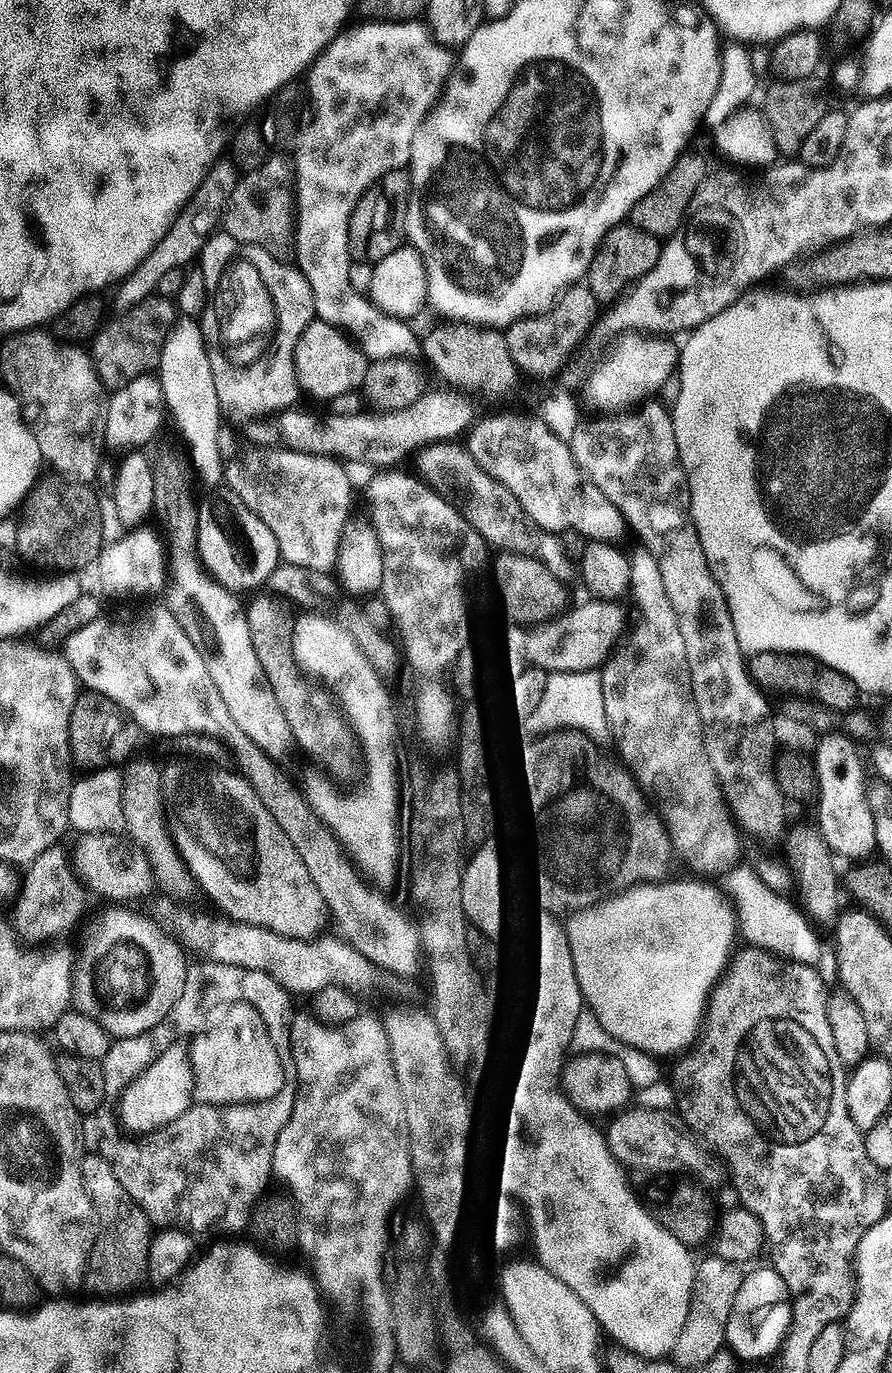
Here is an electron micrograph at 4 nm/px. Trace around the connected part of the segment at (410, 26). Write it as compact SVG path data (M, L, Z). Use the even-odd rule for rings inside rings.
M369 19L368 24L356 24L345 27L343 32L339 32L329 44L320 51L320 55L313 60L308 67L306 81L308 80L308 92L306 88L306 100L312 103L312 117L308 120L308 125L301 127L294 137L294 149L296 148L296 160L294 159L294 252L296 248L295 267L310 282L310 290L314 298L316 316L325 320L328 324L333 324L341 332L347 334L358 345L361 352L368 357L369 361L385 360L395 356L415 357L418 352L418 336L412 333L412 324L406 320L399 320L397 316L386 314L383 310L372 303L367 295L361 294L350 286L350 264L353 263L352 252L348 248L348 231L352 215L356 213L356 203L364 197L365 192L372 187L376 181L381 180L390 170L399 168L407 169L412 162L412 148L416 135L428 113L432 111L437 100L444 95L444 87L452 77L454 67L453 49L447 48L445 44L439 44L432 36L432 30L427 23L419 19L414 20L377 20Z

